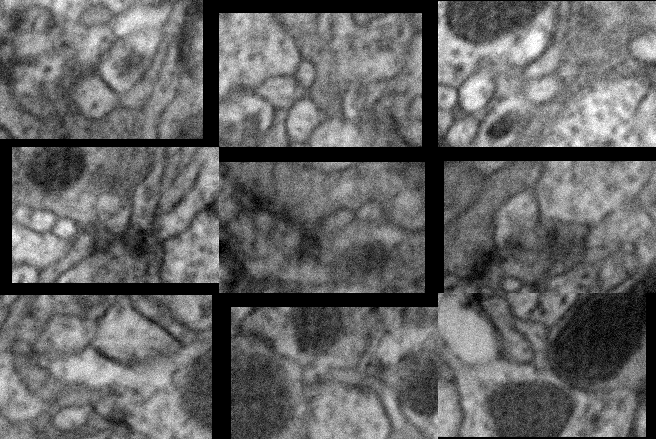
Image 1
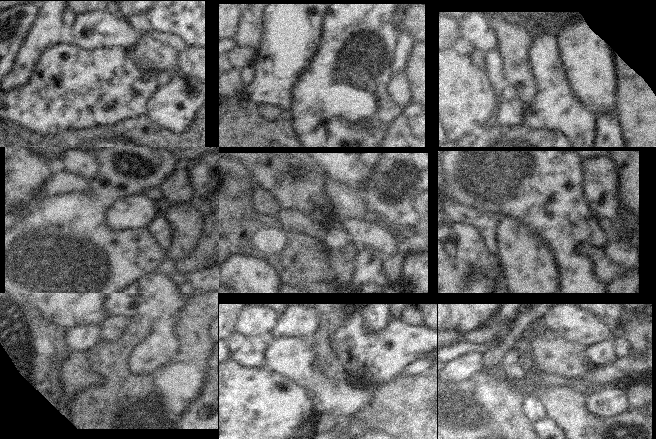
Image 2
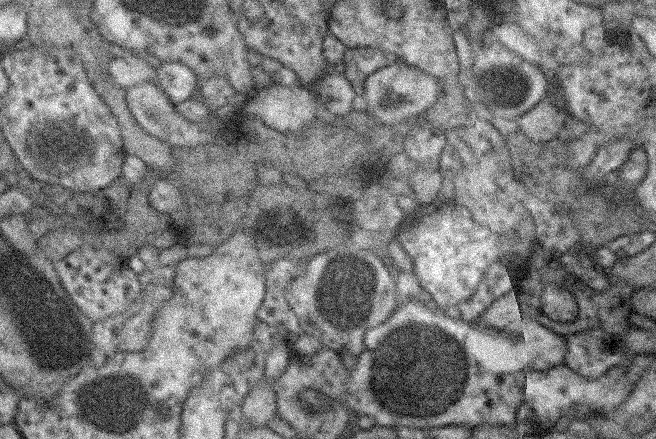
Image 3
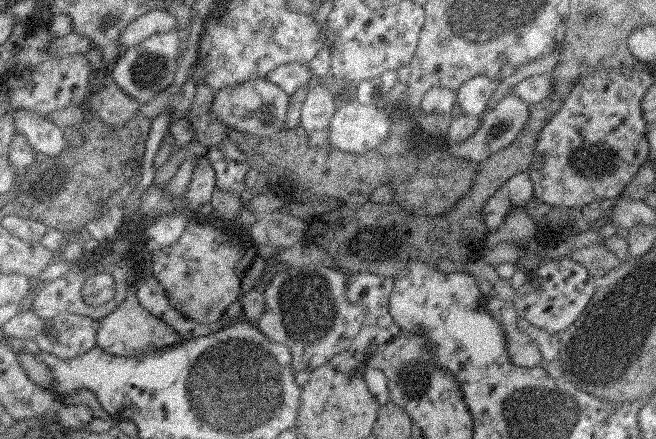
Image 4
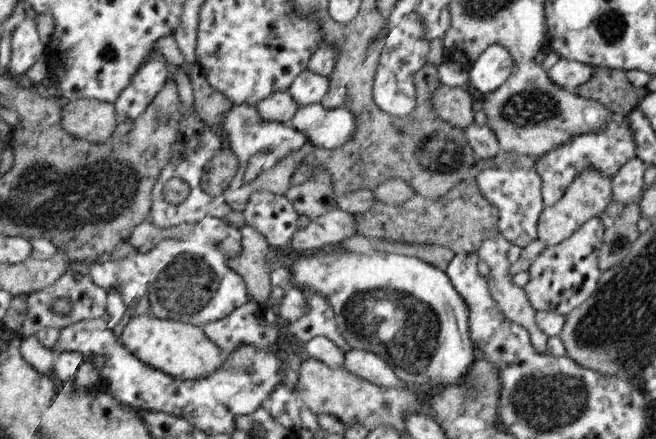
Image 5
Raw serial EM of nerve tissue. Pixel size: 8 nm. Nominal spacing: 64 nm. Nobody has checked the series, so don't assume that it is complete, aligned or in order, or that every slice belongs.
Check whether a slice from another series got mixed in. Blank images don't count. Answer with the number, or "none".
none

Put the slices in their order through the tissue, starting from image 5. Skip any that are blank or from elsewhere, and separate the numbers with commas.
5, 2, 1, 4, 3

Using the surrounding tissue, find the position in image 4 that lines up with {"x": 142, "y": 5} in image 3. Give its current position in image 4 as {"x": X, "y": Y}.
{"x": 511, "y": 21}

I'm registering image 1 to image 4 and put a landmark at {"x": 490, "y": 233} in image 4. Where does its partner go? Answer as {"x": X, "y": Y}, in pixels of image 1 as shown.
{"x": 496, "y": 247}

